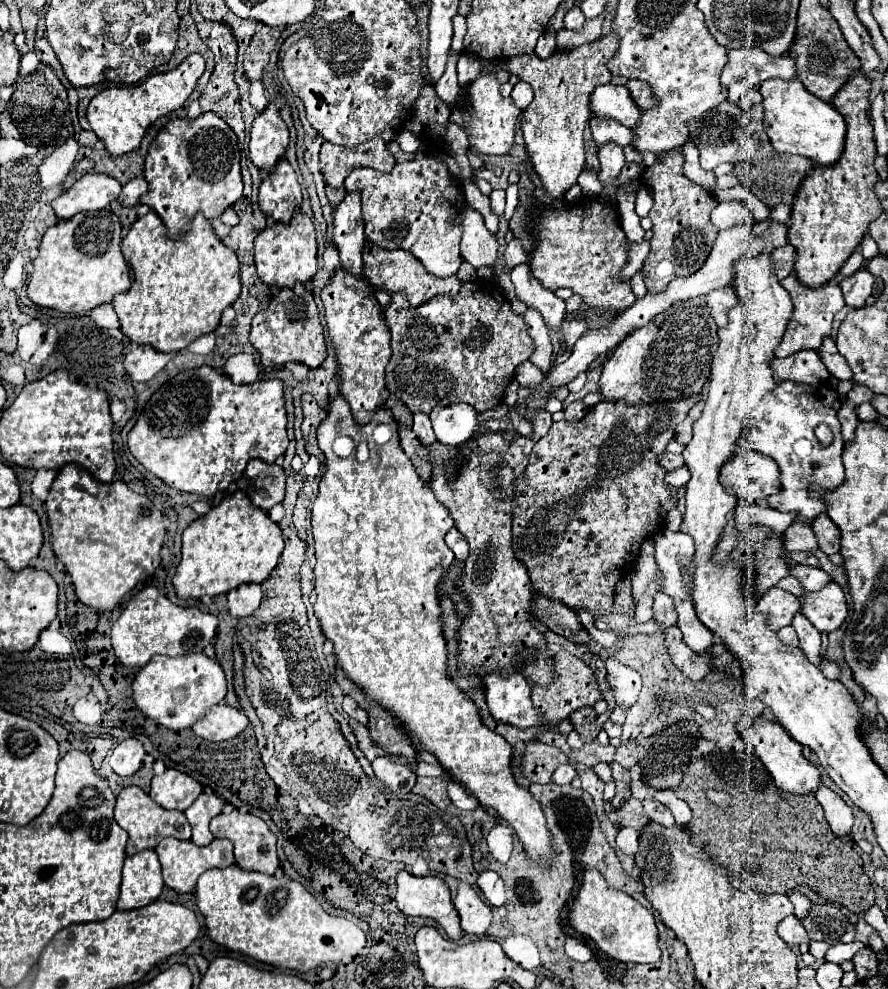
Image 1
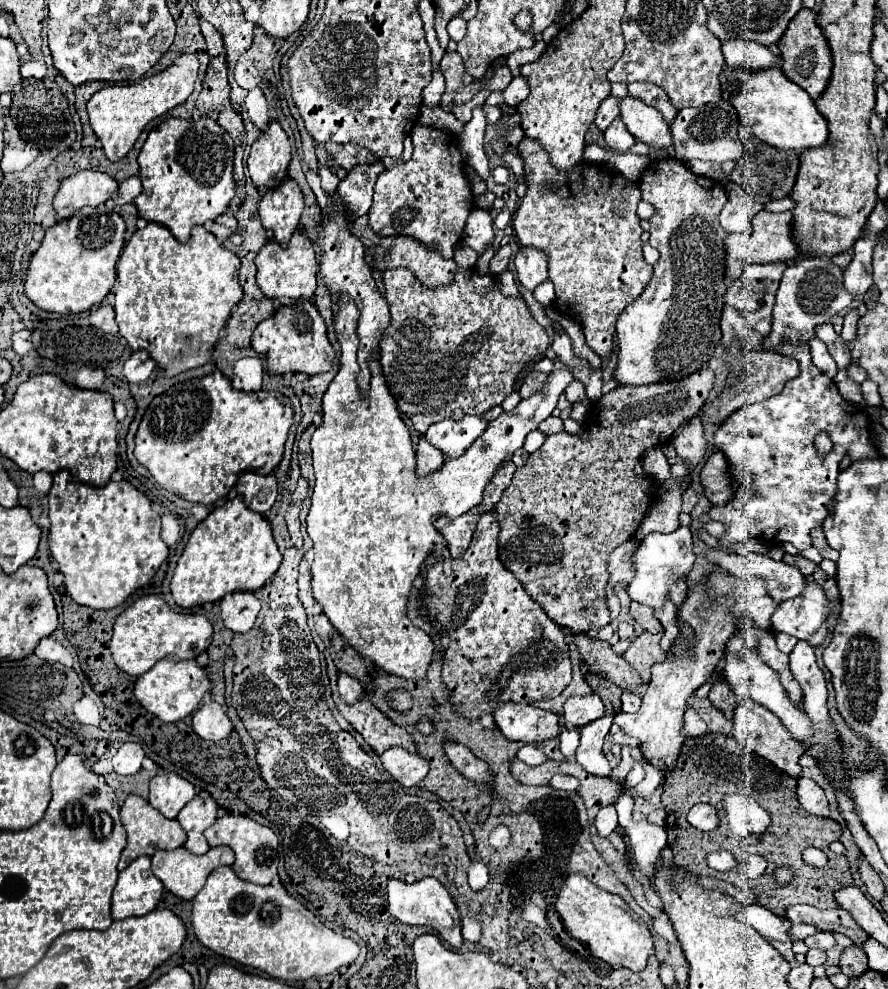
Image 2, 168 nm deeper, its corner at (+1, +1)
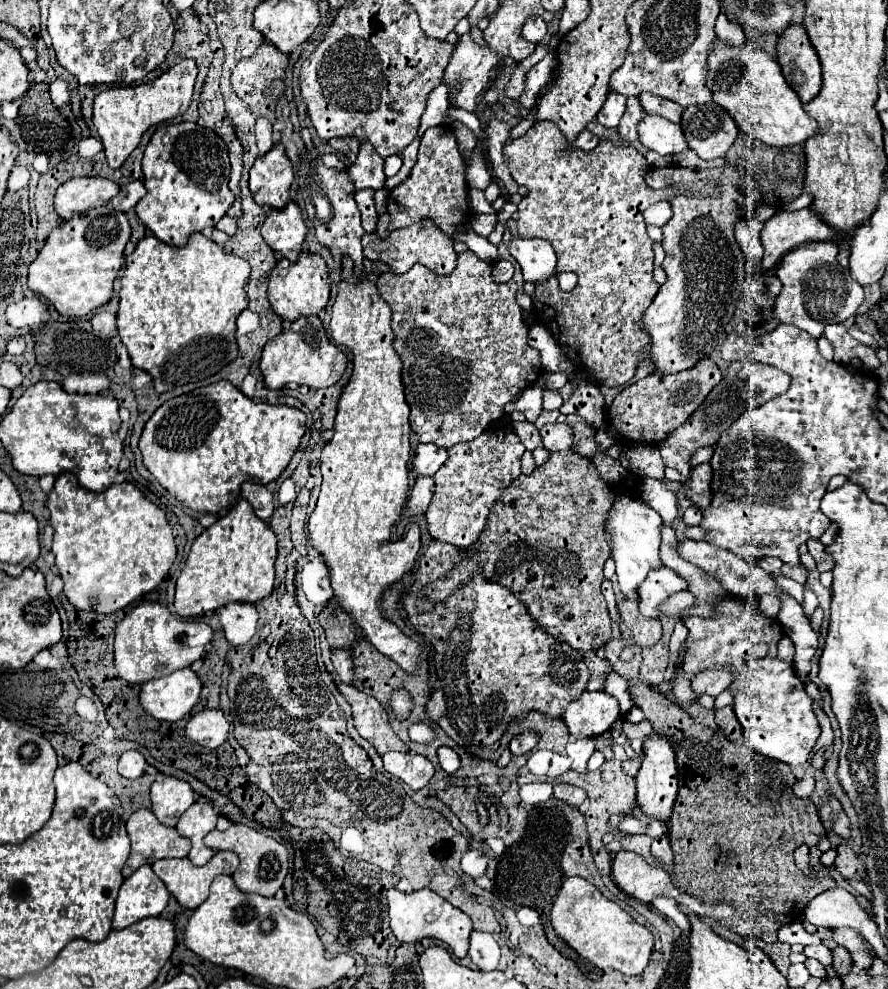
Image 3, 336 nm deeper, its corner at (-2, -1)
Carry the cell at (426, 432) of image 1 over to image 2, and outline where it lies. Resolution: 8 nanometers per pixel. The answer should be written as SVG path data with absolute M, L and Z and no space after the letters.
M420 436L416 458L418 458L416 464L418 464L418 474L420 474L420 476L426 476L426 474L438 470L438 468L442 466L442 460L444 460L442 452L440 452L436 446L432 446L432 444L426 440L426 436Z

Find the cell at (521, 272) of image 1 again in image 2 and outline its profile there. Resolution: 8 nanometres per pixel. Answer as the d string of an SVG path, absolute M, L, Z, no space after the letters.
M520 248L520 252L514 258L514 266L518 282L530 292L544 280L548 280L546 256L536 248Z

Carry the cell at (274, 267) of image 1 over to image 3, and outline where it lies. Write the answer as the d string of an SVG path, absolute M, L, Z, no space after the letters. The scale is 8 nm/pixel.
M301 252L299 262L291 264L287 260L277 262L269 276L269 302L277 316L295 322L301 316L313 316L319 314L327 302L329 302L329 270L325 260L319 254Z

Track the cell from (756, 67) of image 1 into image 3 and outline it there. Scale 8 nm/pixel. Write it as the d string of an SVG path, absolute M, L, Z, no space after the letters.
M721 8L721 14L717 18L717 24L715 24L715 34L717 34L717 38L727 40L727 42L731 42L735 46L743 46L745 44L743 28L737 22L731 22L723 8Z

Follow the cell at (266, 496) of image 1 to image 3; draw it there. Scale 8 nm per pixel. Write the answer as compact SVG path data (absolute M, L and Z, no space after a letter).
M243 482L241 486L241 496L249 500L249 504L255 508L257 518L267 520L273 514L273 494L259 482Z

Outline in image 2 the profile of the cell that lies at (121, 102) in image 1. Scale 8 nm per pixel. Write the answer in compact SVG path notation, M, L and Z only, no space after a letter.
M182 54L176 58L176 62L170 68L150 78L144 78L136 84L110 84L100 88L92 96L92 100L88 100L86 106L88 106L90 126L98 136L98 140L102 142L106 158L112 162L118 162L120 158L124 158L150 120L186 102L186 98L194 90L196 76L198 76L198 58L192 54Z

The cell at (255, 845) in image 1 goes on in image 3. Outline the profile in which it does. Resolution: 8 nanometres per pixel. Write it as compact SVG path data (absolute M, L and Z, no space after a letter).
M233 824L231 828L227 828L225 832L219 830L211 830L205 836L205 844L213 850L213 852L221 852L221 850L231 850L239 856L239 868L233 872L233 880L235 886L241 892L247 894L261 894L261 896L275 896L275 892L283 886L283 880L287 876L287 868L289 868L289 854L287 848L283 844L279 844L277 840L263 836L261 832L243 826L243 824Z

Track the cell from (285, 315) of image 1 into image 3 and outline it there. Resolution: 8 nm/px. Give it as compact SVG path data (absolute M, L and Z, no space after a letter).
M319 316L299 318L289 330L283 330L271 342L265 344L259 362L263 384L267 390L281 390L285 386L307 386L313 390L333 386L347 370L347 356L325 334Z

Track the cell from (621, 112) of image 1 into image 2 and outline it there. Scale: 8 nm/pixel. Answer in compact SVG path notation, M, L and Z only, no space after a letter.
M632 96L620 98L618 108L620 108L622 122L626 124L628 132L636 136L636 140L642 140L650 146L672 144L670 126L664 122L662 114L656 112L656 108L650 108L642 100L636 100Z

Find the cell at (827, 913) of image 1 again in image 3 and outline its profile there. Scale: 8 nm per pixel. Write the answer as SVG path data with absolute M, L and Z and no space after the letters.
M819 944L819 946L805 946L803 952L805 952L807 958L815 958L823 966L831 966L831 950L827 946L823 946L823 944Z

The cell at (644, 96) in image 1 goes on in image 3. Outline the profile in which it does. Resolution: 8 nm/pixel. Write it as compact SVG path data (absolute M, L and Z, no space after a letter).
M641 94L639 100L643 102L643 108L647 114L657 114L657 116L663 116L675 124L681 122L681 114L683 114L683 108L673 102L673 100L665 100L665 98L659 98L659 96L653 96L653 94Z

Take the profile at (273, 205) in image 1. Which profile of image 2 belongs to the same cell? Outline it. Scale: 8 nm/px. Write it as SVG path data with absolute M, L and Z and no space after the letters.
M286 178L280 188L266 192L258 204L262 226L270 230L272 238L280 246L288 244L292 232L298 228L300 214L304 210L304 194L296 180Z

